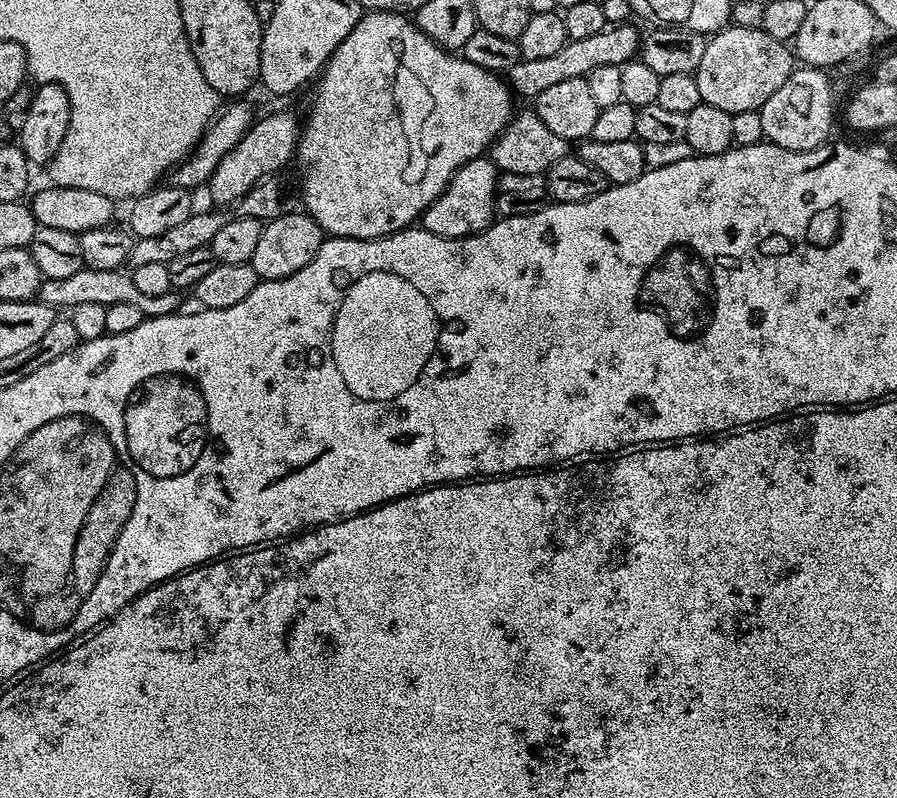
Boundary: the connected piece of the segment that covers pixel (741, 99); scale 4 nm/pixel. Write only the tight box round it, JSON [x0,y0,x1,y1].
[694,28,794,113]

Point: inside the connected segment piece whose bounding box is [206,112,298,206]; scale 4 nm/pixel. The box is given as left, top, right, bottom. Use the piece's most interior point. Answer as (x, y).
(265, 147)

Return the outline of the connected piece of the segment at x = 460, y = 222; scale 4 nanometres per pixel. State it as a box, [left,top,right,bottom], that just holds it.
[422,158,498,240]

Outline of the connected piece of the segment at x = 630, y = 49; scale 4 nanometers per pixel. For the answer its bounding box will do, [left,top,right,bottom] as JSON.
[508,23,642,98]

